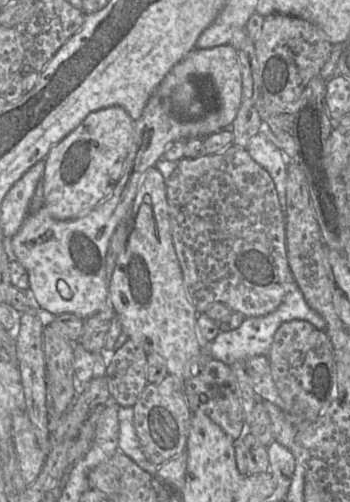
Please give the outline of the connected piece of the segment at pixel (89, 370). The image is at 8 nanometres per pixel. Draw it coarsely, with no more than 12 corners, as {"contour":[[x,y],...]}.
{"contour":[[74,347],[76,396],[106,375],[103,353]]}

